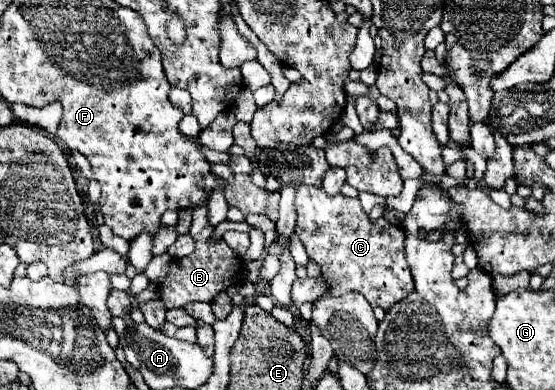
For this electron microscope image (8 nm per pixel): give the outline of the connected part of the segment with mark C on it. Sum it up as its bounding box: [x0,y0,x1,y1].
[295,185,413,311]

